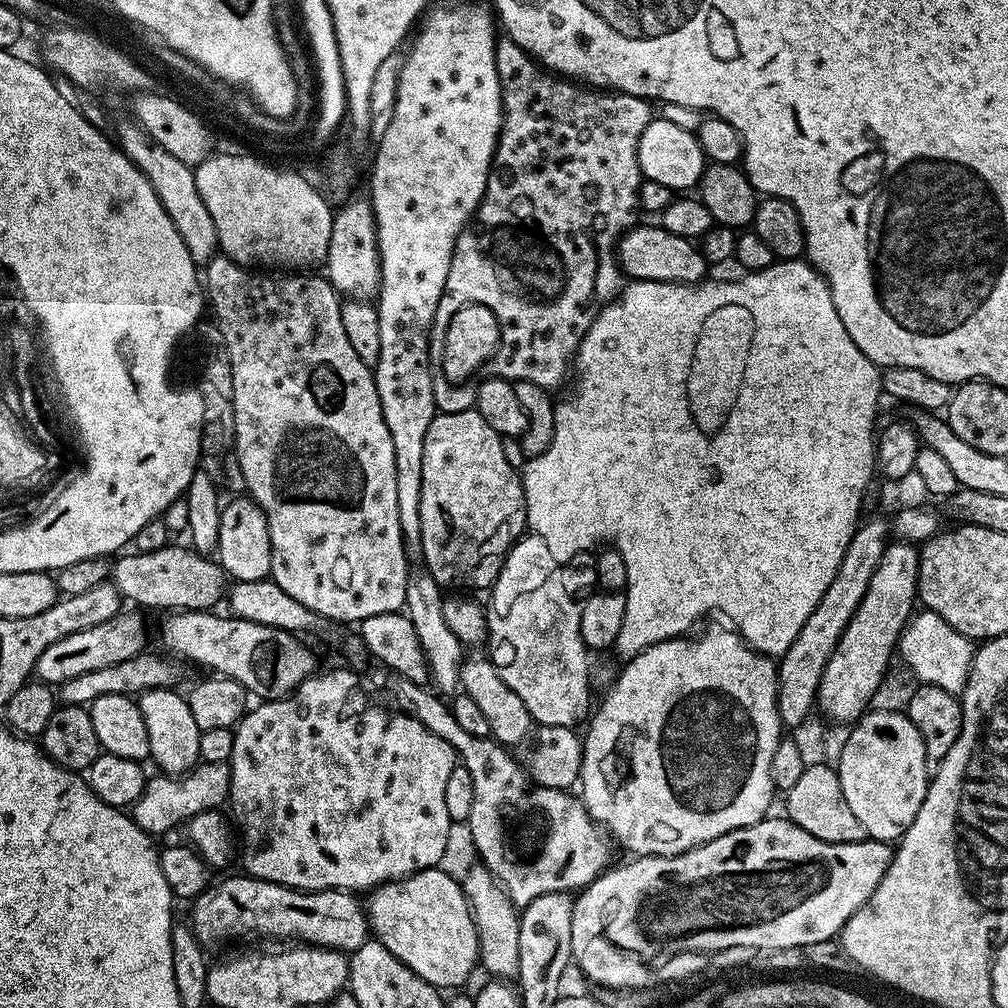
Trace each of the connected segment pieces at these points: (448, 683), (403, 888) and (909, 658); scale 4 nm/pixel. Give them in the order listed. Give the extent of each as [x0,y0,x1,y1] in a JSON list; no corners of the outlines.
[[406,566,466,693],[366,866,480,990],[898,610,973,694]]

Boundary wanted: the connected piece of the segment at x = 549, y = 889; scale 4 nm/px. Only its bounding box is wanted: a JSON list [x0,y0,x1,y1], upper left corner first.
[366,666,609,906]

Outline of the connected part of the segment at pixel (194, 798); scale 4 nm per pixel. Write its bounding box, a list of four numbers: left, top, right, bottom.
[131,764,229,838]

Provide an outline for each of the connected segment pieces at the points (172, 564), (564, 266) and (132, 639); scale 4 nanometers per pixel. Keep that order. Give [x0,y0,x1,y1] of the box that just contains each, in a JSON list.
[[110,546,226,612],[428,38,654,412],[35,610,148,686]]

